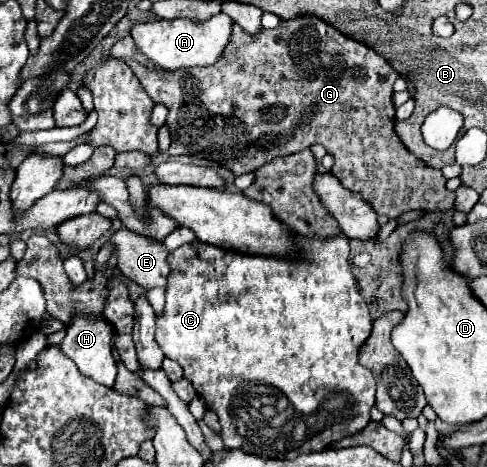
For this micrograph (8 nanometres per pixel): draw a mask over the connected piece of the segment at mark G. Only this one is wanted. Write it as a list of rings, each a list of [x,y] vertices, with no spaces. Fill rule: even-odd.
[[[298,16],[298,18],[292,18],[292,20],[280,20],[280,24],[272,30],[260,30],[256,34],[248,34],[246,30],[242,30],[238,24],[234,24],[234,30],[232,30],[232,42],[230,46],[226,46],[224,54],[220,56],[220,60],[212,66],[204,66],[204,68],[192,68],[192,70],[162,70],[160,66],[156,66],[152,60],[144,58],[144,54],[136,52],[136,46],[134,46],[134,40],[130,36],[118,40],[114,44],[114,48],[110,50],[110,56],[112,58],[122,58],[128,62],[128,66],[134,70],[134,74],[138,76],[140,84],[144,86],[144,90],[158,102],[158,104],[166,104],[170,114],[168,114],[168,126],[170,126],[170,132],[172,132],[172,144],[170,144],[170,154],[172,156],[178,156],[178,154],[186,154],[186,156],[200,156],[200,158],[206,158],[208,162],[214,162],[214,164],[222,164],[226,168],[230,168],[236,176],[240,174],[246,174],[246,172],[252,172],[252,170],[258,170],[260,166],[264,166],[266,162],[272,162],[274,158],[280,158],[280,156],[290,156],[290,154],[296,154],[300,150],[306,150],[310,148],[312,144],[322,144],[328,154],[334,156],[334,166],[332,166],[332,174],[342,182],[342,186],[346,186],[348,190],[352,192],[358,192],[374,210],[378,216],[388,216],[388,218],[398,218],[400,214],[404,212],[410,212],[410,210],[428,210],[428,212],[436,212],[436,210],[448,210],[454,206],[454,192],[446,190],[446,178],[442,176],[440,170],[436,168],[430,168],[426,166],[424,162],[420,162],[412,152],[406,150],[406,146],[400,142],[398,134],[394,132],[394,104],[392,104],[392,86],[394,82],[398,80],[398,72],[380,56],[376,54],[370,46],[362,44],[362,42],[356,42],[352,38],[346,38],[342,32],[338,32],[334,26],[322,22],[322,18],[316,18],[316,16]]]

